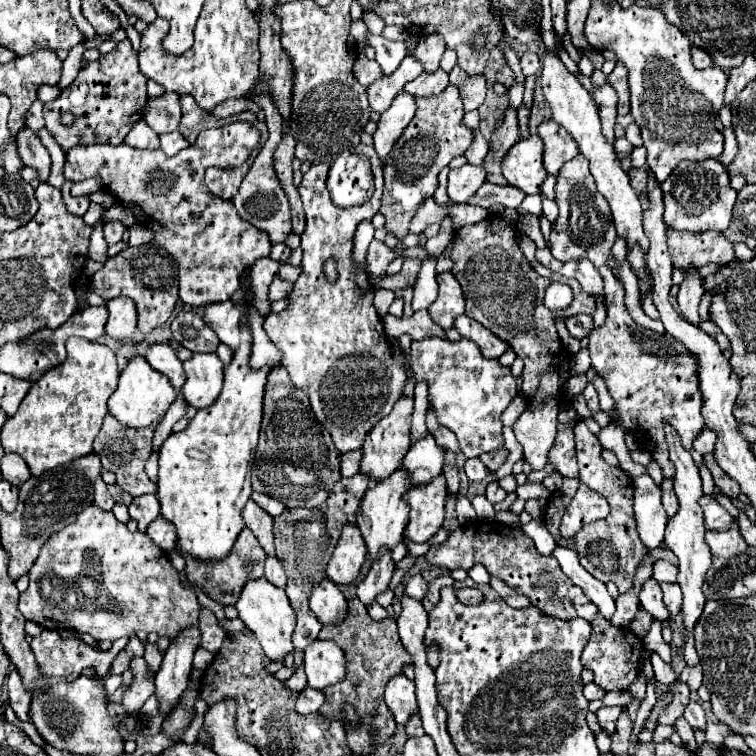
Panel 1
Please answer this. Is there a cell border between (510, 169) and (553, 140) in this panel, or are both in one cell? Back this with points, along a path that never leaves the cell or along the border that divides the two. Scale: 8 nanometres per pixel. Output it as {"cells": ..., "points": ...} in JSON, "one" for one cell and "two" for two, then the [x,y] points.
{"cells":"two","points":[[537,135],[543,140],[544,143],[543,163],[545,166],[545,171],[548,171],[549,175]]}

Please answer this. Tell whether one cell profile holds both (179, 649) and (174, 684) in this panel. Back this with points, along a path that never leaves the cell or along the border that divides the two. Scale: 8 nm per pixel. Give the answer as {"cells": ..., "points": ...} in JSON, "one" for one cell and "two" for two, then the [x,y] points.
{"cells":"one","points":[[176,682]]}

